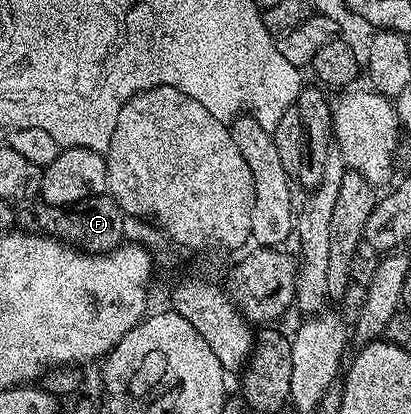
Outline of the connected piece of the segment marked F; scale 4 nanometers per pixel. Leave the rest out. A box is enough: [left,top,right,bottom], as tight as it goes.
[17,194,125,253]

